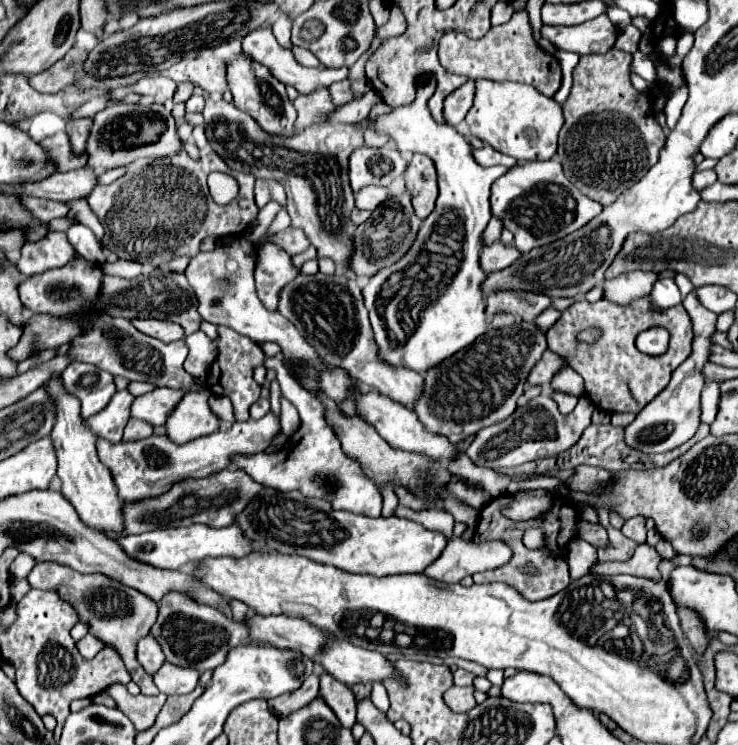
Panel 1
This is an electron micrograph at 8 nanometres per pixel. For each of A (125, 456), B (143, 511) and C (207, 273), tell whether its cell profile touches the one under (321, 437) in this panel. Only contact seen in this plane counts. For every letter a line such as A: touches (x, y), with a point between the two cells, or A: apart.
A: touches (244, 454)
B: touches (248, 475)
C: touches (284, 360)

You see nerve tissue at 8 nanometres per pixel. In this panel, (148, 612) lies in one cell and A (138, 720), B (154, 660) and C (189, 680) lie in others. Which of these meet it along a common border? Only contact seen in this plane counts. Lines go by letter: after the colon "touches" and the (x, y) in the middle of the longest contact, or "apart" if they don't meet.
A: touches (149, 695)
B: touches (136, 656)
C: touches (155, 684)

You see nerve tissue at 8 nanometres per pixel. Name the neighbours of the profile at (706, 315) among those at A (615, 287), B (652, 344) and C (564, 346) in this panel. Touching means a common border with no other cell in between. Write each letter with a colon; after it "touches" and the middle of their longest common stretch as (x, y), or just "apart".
A: apart
B: apart
C: touches (683, 359)

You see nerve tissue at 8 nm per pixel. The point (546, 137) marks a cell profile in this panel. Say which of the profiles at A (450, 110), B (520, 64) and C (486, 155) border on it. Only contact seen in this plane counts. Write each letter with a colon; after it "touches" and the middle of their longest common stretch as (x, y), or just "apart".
A: touches (473, 100)
B: touches (517, 82)
C: touches (502, 153)

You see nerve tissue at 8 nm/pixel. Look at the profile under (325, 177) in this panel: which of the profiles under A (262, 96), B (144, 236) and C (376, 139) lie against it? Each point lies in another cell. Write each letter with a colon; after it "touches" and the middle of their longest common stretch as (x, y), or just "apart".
A: touches (259, 123)
B: touches (230, 167)
C: touches (363, 136)

